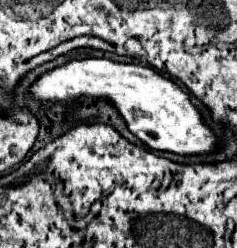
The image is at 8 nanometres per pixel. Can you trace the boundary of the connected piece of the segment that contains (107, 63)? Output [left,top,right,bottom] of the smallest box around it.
[27,58,217,156]

